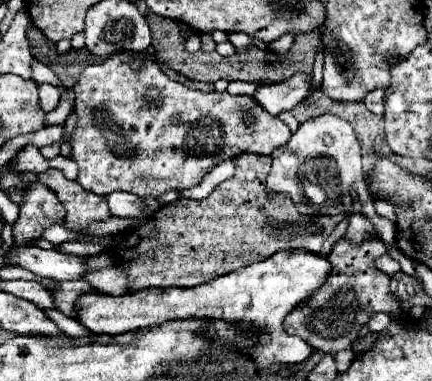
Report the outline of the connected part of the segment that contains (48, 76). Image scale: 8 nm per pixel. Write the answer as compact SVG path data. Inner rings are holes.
M32 61L32 75L34 75L34 81L36 83L50 83L50 85L54 85L54 87L58 87L58 91L60 91L60 97L64 97L66 95L66 87L62 85L62 81L54 75L54 71L50 69L50 67L46 67L46 65L42 65L40 61Z

